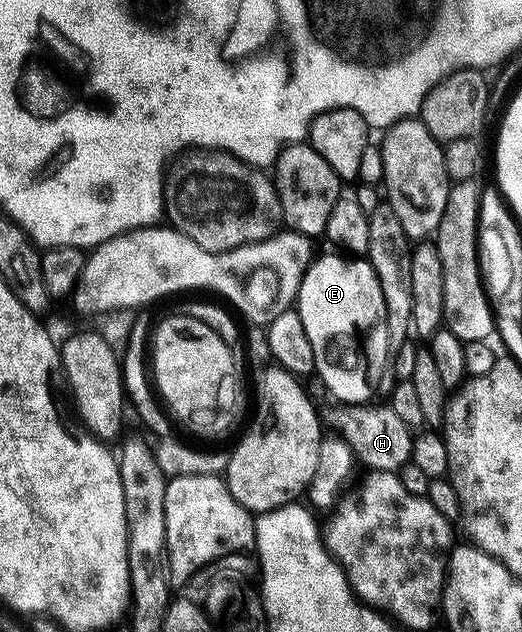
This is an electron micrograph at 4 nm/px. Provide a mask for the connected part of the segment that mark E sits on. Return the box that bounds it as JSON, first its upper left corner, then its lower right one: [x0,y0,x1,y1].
[295,253,388,404]

